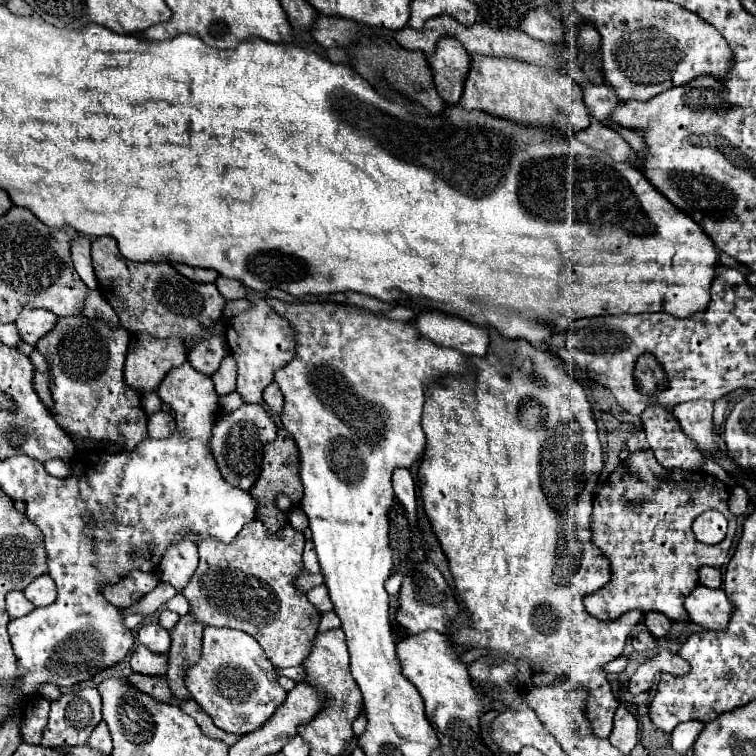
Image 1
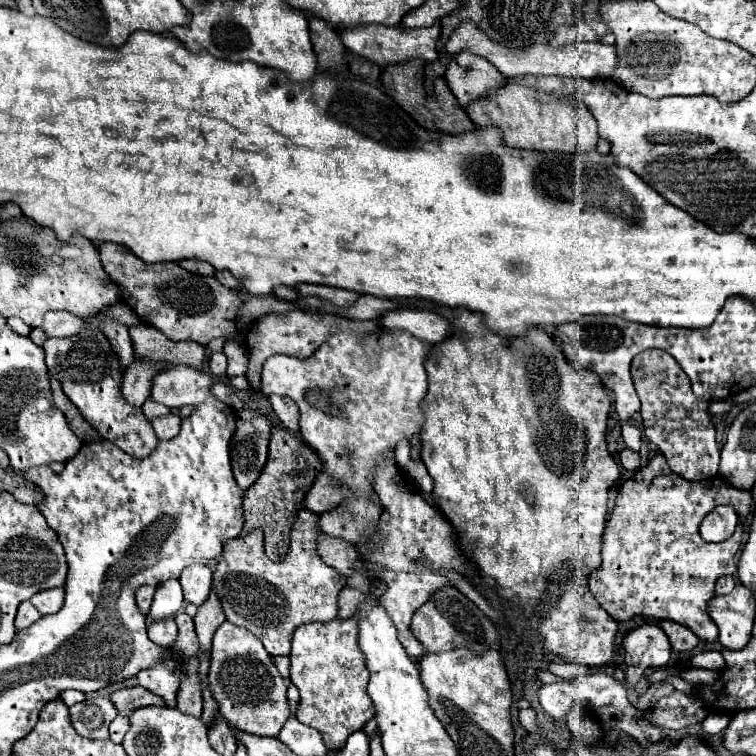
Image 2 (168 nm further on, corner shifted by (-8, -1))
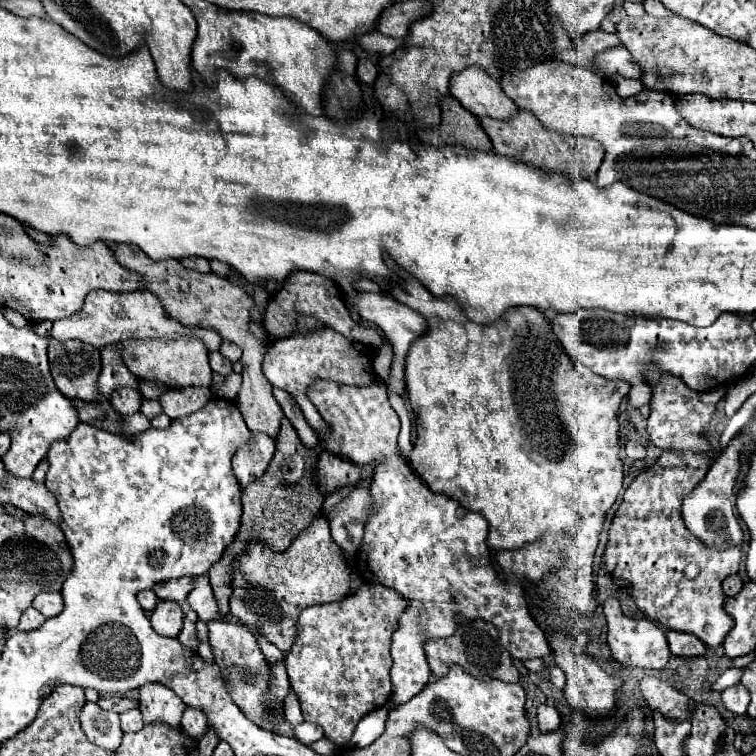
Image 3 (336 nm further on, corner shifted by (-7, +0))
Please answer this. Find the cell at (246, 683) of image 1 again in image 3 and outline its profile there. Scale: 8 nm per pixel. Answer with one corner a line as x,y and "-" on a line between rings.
209,621
209,645
213,649
213,657
217,667
223,673
225,689
231,695
233,703
259,727
269,729
279,735
291,735
291,725
285,719
283,709
279,707
279,713
271,713
269,709
269,679
271,679
271,667
267,665
259,643
255,635
243,627
241,623
227,623
227,621

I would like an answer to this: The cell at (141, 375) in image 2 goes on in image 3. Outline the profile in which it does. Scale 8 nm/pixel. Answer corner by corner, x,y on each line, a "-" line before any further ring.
119,387
111,393
109,401
121,415
131,415
141,407
141,393
137,393
133,387

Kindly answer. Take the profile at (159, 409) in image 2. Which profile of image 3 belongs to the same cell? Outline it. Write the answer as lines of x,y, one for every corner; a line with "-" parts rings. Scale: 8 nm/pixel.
145,399
145,401
143,401
143,405
141,405
141,413
143,413
145,417
153,419
155,415
163,413
163,409
161,409
161,403
159,403
159,401
151,401
151,399

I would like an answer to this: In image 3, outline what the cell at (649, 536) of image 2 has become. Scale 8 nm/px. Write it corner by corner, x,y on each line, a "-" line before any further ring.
663,451
649,469
639,473
627,487
623,503
613,517
609,541
603,551
603,565
611,583
627,583
629,599
633,599
633,603
639,611
645,613
645,617
665,625
667,629
693,633
705,645
717,647
733,627
731,615
723,613
725,593
721,591
721,583
727,575
739,571
741,549
729,547
727,551
711,551
703,541
699,541
699,537
695,537
685,527
685,521
681,517
681,503
703,481
707,467
709,465
707,461
703,461
703,457
691,457
691,453
683,453
683,457
679,457
679,453
675,451

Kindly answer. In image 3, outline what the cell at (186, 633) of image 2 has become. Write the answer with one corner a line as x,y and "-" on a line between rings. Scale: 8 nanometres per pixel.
187,617
183,619
183,629
181,629
181,633
177,635
177,639
181,641
181,645
183,645
183,647
187,647
187,649
191,649
191,651
197,651
199,641
197,641
195,623
193,623
193,621
189,621

